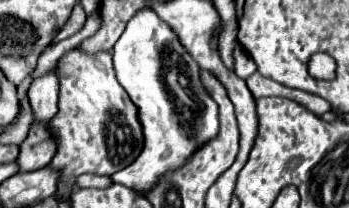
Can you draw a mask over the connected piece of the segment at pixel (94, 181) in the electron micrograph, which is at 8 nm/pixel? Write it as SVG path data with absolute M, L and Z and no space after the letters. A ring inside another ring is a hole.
M83 174L75 182L77 188L107 188L109 184L113 184L109 176L95 176L95 174Z

